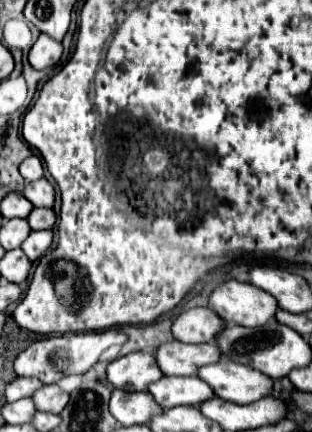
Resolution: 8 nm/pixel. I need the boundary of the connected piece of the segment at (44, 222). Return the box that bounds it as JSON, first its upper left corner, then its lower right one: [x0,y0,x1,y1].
[28,207,56,231]

